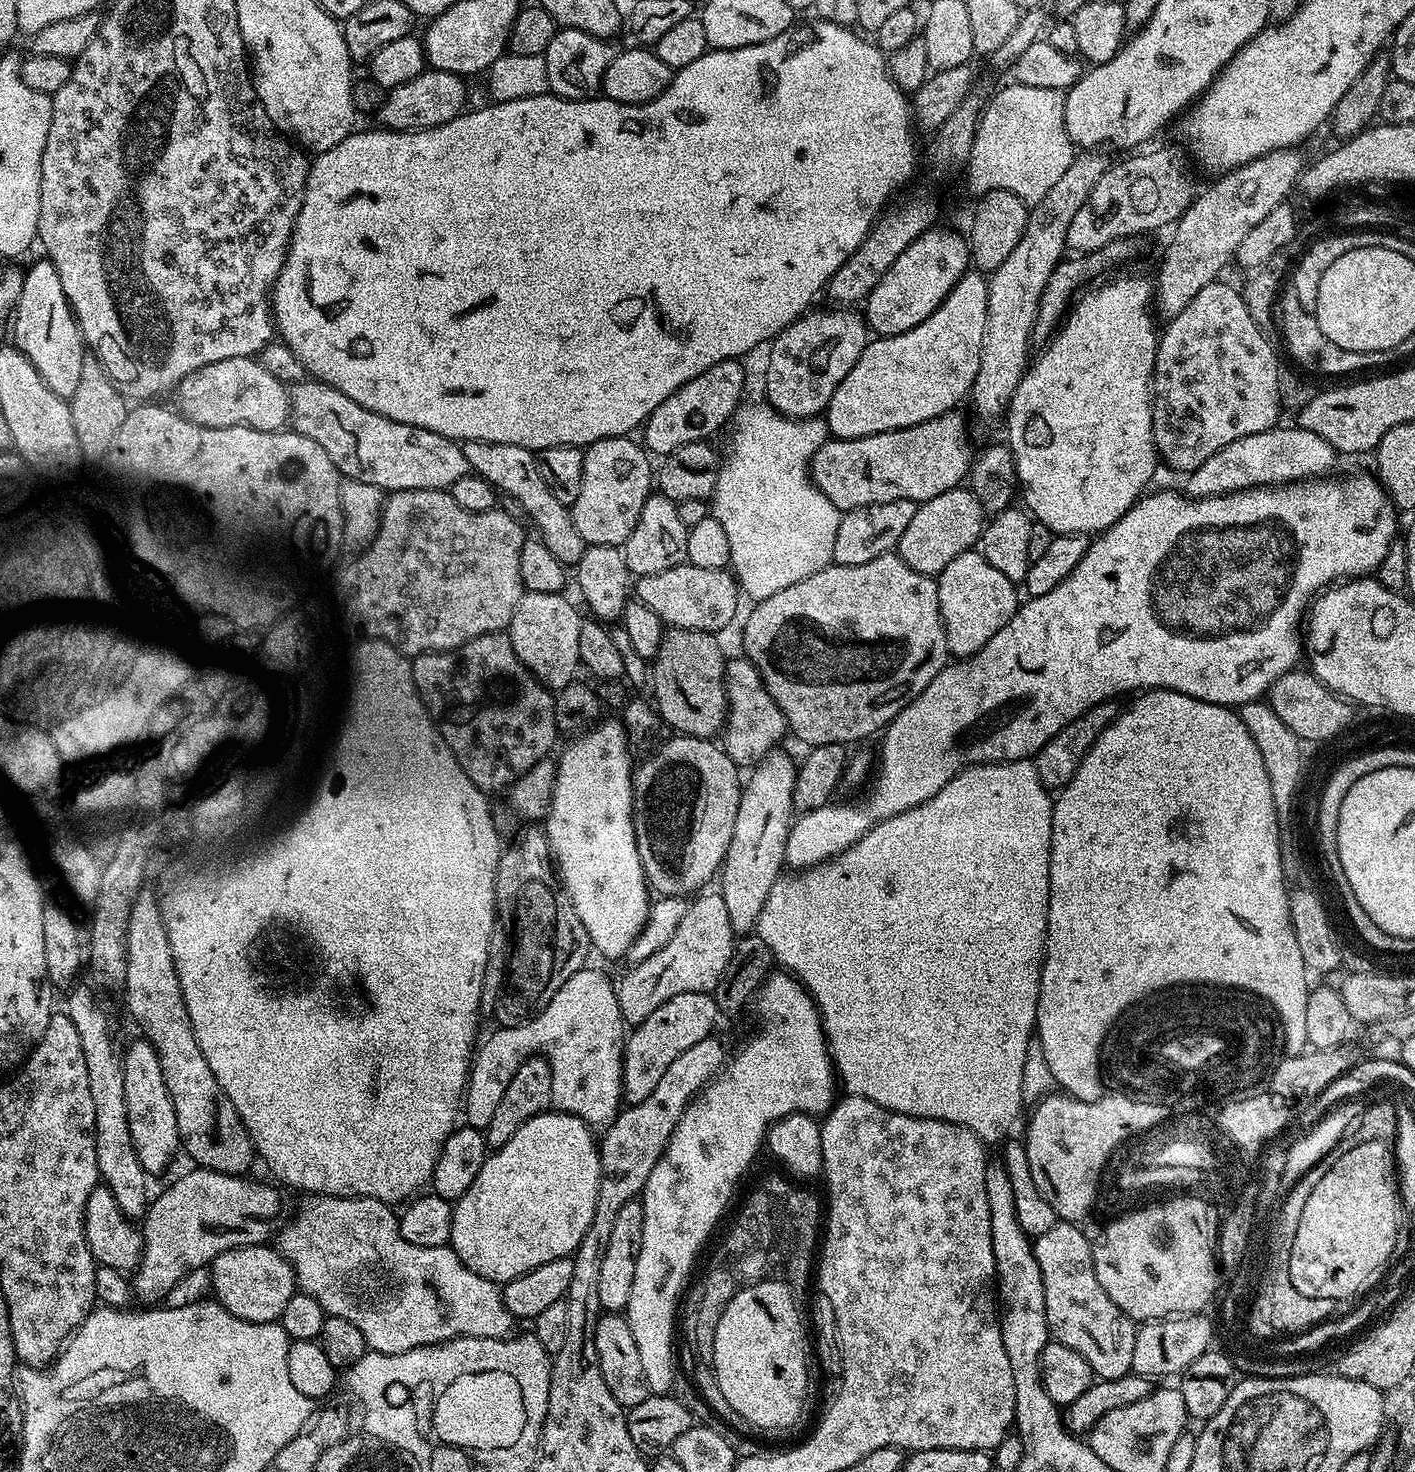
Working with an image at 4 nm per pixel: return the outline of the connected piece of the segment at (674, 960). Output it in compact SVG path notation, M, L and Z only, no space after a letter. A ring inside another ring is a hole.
M719 894L704 895L697 895L689 903L682 922L678 924L678 930L674 932L674 938L670 938L662 950L650 958L633 963L632 969L618 980L616 997L625 1025L635 1026L646 1022L646 1018L650 1018L650 1014L654 1014L662 1002L674 998L674 994L715 993L732 957L734 933L726 902L722 902Z

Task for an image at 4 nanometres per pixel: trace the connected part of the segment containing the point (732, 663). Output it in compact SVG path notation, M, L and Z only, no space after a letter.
M746 658L739 659L729 659L726 664L728 715L722 744L728 757L737 766L755 766L779 745L776 743L786 736L788 724L784 720L782 710L778 710L774 698L770 698L758 670Z

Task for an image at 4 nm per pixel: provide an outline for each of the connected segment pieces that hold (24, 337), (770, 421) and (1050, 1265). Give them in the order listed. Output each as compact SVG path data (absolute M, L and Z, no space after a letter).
M40 258L32 269L24 272L21 297L17 300L10 332L16 335L15 347L26 354L30 358L30 362L34 362L34 368L38 370L38 374L46 382L46 386L50 386L50 390L54 390L54 394L70 398L74 394L74 390L78 390L78 382L82 382L82 358L86 345L84 336L80 333L80 326L76 322L76 313L68 304L66 290L62 290L62 278L51 260Z
M767 402L747 404L745 403L734 417L736 429L732 432L732 449L729 450L728 456L726 452L720 465L720 474L716 479L716 490L710 497L710 512L718 522L722 522L722 530L726 530L726 538L730 538L730 558L732 559L730 568L736 577L736 583L740 586L741 593L747 599L749 596L752 602L759 602L770 598L770 594L778 594L778 590L786 590L786 586L794 586L794 582L802 582L802 578L810 578L810 574L818 574L818 570L822 570L833 563L834 538L838 535L842 513L840 509L834 506L834 502L830 502L830 498L826 498L826 494L822 494L822 490L812 481L810 471L814 454L830 439L827 419L793 420L791 416L783 416L781 412L776 411Z
M1058 1222L1046 1230L1046 1234L1035 1237L1032 1249L1038 1262L1038 1270L1042 1270L1042 1290L1046 1300L1046 1322L1051 1339L1062 1346L1070 1346L1070 1350L1078 1350L1086 1362L1090 1362L1093 1373L1102 1380L1117 1380L1132 1371L1134 1362L1134 1342L1137 1325L1114 1302L1110 1302L1110 1294L1102 1290L1102 1282L1098 1282L1098 1274L1094 1274L1092 1261L1092 1245L1089 1237L1072 1222Z

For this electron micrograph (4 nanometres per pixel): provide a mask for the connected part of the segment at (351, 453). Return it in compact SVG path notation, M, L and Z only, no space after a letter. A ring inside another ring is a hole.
M315 378L295 381L290 395L291 427L314 438L314 442L330 454L341 477L361 480L391 494L406 490L451 490L454 482L469 475L463 447L442 434L434 434L434 430L406 426L374 410L366 410L366 406L358 406L358 402L342 394L342 390L331 388Z

